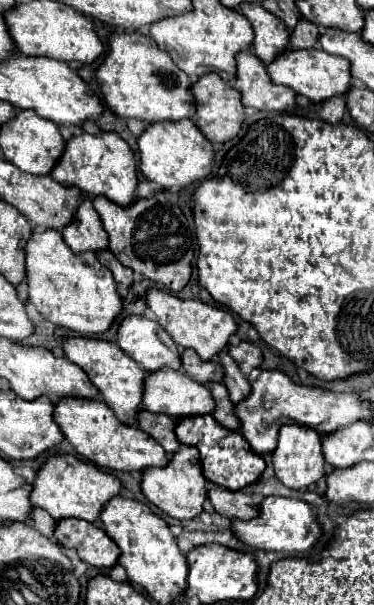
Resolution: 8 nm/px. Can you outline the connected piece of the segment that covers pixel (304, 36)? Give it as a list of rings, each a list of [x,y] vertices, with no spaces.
[[[301,18],[297,22],[297,26],[291,30],[291,36],[289,36],[291,48],[315,48],[319,34],[321,34],[321,30],[317,24]]]

